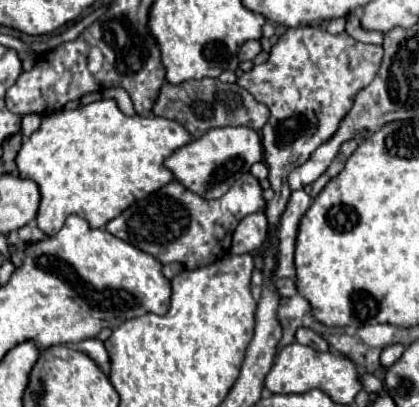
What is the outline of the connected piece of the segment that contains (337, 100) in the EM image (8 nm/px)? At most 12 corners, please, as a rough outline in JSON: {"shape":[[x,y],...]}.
{"shape":[[287,29],[237,79],[269,107],[277,227],[287,173],[335,135],[381,45]]}

